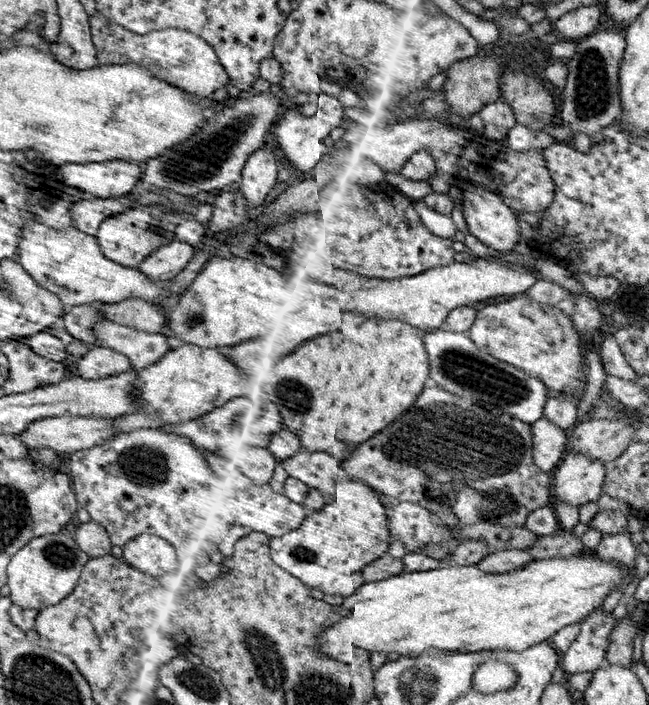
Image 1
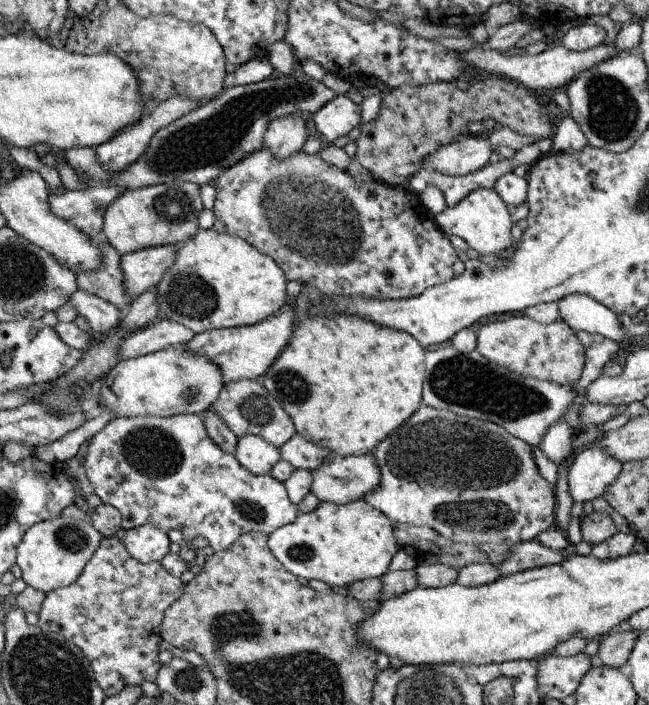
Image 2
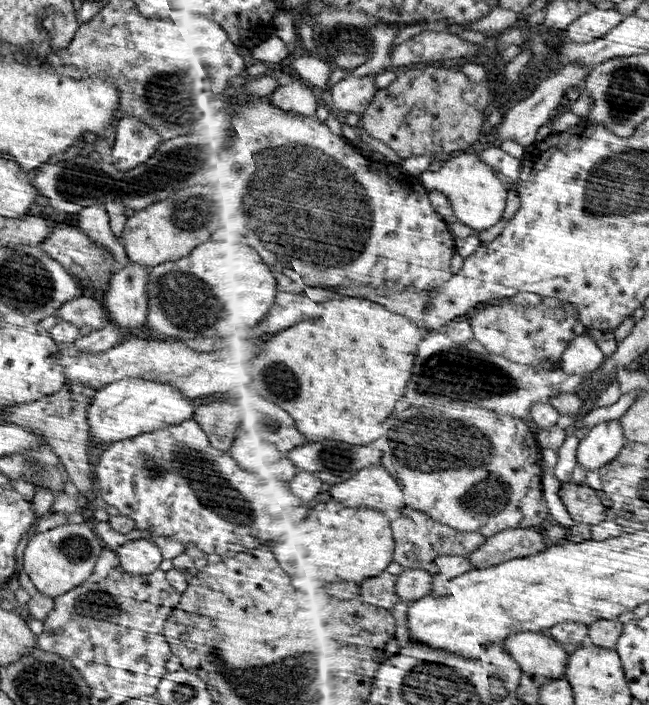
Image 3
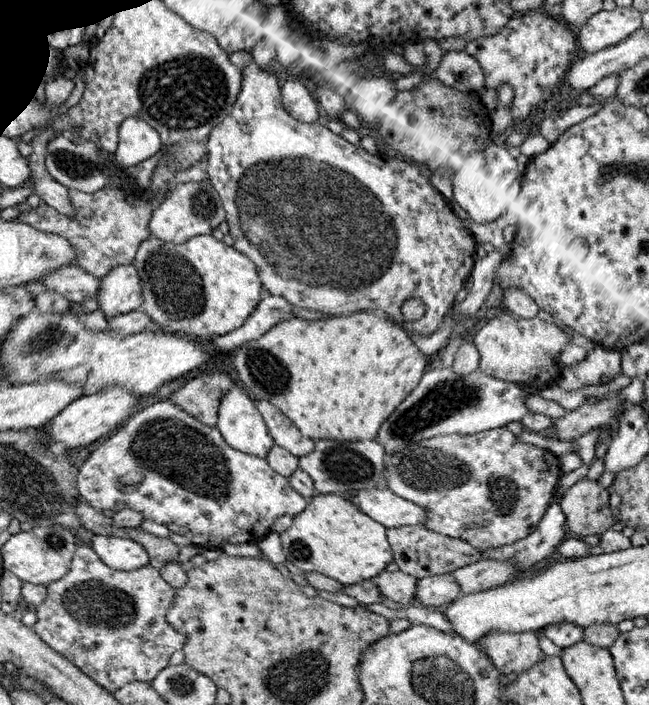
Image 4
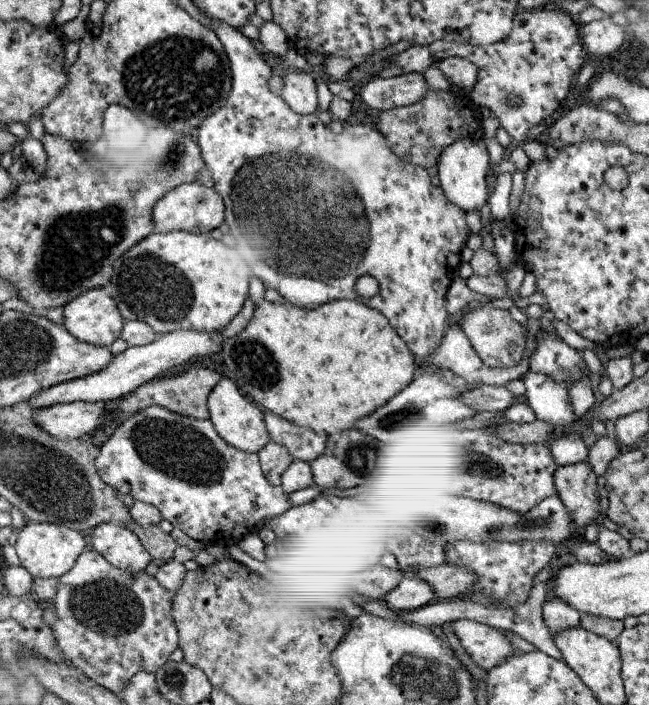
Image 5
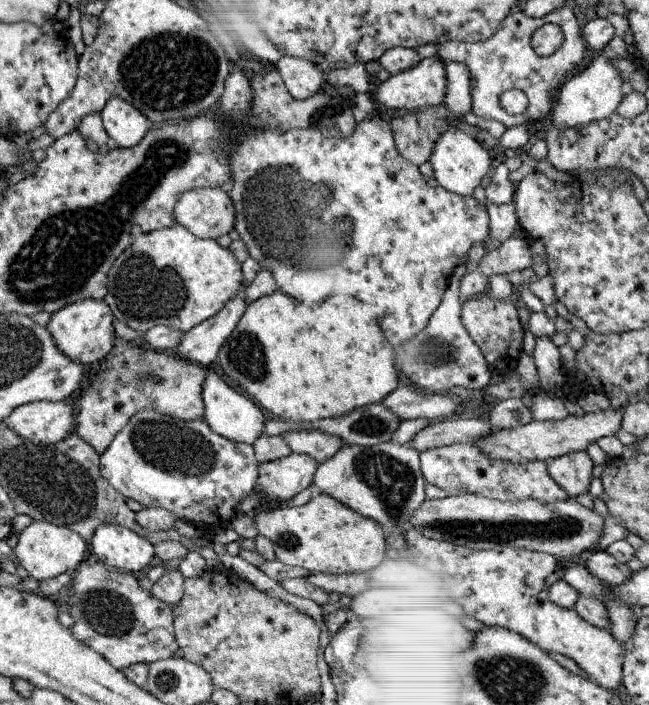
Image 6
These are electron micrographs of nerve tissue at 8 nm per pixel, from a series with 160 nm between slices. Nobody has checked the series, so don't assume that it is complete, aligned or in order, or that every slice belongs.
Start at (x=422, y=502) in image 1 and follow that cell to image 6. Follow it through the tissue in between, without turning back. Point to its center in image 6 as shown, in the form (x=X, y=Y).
(x=457, y=468)

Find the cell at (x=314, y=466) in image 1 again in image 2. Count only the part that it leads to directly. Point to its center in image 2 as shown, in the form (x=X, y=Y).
(x=345, y=480)

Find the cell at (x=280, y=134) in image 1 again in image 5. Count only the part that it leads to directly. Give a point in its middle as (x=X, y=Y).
(x=380, y=94)

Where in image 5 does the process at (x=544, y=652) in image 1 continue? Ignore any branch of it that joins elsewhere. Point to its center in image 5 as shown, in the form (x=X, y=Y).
(x=393, y=675)

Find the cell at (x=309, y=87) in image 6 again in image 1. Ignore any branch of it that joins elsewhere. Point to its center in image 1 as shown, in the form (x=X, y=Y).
(x=259, y=175)

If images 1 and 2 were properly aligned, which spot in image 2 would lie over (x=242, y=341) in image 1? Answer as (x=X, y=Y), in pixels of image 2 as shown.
(x=243, y=324)

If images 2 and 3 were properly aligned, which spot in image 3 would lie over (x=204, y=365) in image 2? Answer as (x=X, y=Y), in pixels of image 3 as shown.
(x=208, y=376)

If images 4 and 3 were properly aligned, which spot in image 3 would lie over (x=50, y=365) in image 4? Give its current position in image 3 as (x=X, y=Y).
(x=49, y=376)

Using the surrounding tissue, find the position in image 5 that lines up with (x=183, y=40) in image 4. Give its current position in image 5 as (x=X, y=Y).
(x=180, y=31)

